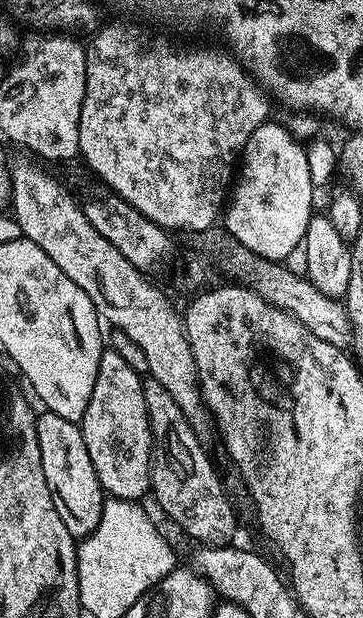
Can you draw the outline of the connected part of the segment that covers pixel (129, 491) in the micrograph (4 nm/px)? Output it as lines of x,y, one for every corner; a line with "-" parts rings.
104,350
97,368
97,377
93,386
93,393
89,399
81,422
81,430
85,437
85,449
89,449
89,461
93,461
93,469
97,473
99,483
104,492
113,499
142,500
151,490
151,426
149,425
147,410
145,409
145,395
143,393
143,379
116,351

